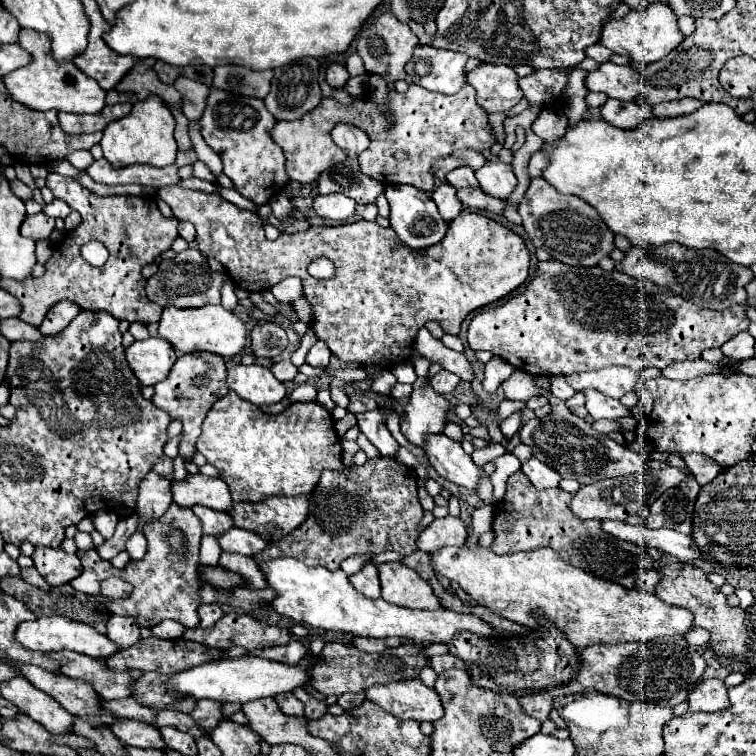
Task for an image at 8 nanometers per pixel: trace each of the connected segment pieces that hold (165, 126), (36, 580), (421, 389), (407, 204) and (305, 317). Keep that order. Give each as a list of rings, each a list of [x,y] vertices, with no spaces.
[[[151,96],[147,100],[139,100],[137,104],[133,104],[133,110],[129,116],[111,122],[111,126],[103,130],[103,138],[101,138],[103,156],[115,168],[123,168],[131,164],[149,164],[149,166],[159,166],[159,168],[169,166],[175,162],[175,154],[177,154],[173,128],[175,128],[175,120],[161,98]]]
[[[31,566],[31,568],[23,568],[21,570],[21,578],[27,582],[27,584],[31,584],[31,586],[37,586],[37,588],[41,588],[41,590],[49,590],[51,586],[37,574],[37,570]]]
[[[417,378],[409,404],[405,406],[405,414],[401,418],[403,436],[413,444],[423,446],[425,434],[443,432],[449,408],[449,402],[431,388],[427,378]]]
[[[391,184],[391,186],[387,186],[385,196],[387,196],[389,208],[391,208],[391,212],[389,212],[391,228],[397,232],[399,240],[401,240],[405,246],[415,248],[415,250],[423,250],[423,248],[429,248],[429,246],[437,244],[439,240],[445,238],[449,224],[443,222],[443,218],[437,214],[435,202],[433,202],[423,190],[419,190],[419,188],[415,188],[415,186]]]
[[[299,298],[297,302],[293,302],[293,308],[297,310],[301,322],[305,322],[305,324],[311,322],[311,318],[313,318],[313,316],[311,316],[311,306],[309,306],[309,302],[307,302],[305,298]]]

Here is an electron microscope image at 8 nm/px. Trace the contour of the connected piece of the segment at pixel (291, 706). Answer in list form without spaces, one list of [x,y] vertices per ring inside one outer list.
[[[279,694],[279,696],[275,696],[275,702],[279,704],[283,714],[287,714],[287,716],[303,716],[303,704],[293,694]]]

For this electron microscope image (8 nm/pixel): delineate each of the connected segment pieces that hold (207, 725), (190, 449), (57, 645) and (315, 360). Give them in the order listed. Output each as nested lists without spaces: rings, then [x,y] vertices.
[[[199,700],[197,708],[191,712],[191,718],[195,718],[195,722],[199,726],[203,726],[207,732],[211,732],[215,728],[215,724],[219,724],[223,720],[223,704],[211,702],[211,700]]]
[[[195,352],[195,354],[183,354],[177,358],[177,362],[171,368],[171,374],[155,386],[153,404],[161,410],[165,410],[173,420],[183,422],[183,440],[181,440],[181,454],[185,462],[191,460],[195,452],[195,442],[201,434],[201,424],[211,410],[211,406],[225,396],[229,390],[225,386],[225,362],[217,354],[209,352]]]
[[[43,616],[37,618],[33,622],[23,622],[17,628],[15,634],[17,642],[21,642],[25,648],[29,650],[37,650],[37,652],[59,652],[59,650],[73,650],[77,654],[85,654],[91,658],[107,658],[107,654],[115,654],[115,650],[119,650],[115,646],[115,642],[111,642],[107,636],[99,634],[97,630],[93,630],[91,626],[83,624],[83,622],[75,622],[71,618],[63,618],[63,616]]]
[[[318,340],[309,350],[306,356],[306,363],[312,367],[326,368],[330,362],[331,352],[325,342]]]

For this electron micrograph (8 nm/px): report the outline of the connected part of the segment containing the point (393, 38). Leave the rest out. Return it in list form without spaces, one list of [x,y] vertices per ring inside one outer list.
[[[385,12],[359,34],[357,52],[359,52],[363,66],[369,74],[379,74],[379,76],[383,76],[385,82],[393,84],[393,82],[405,78],[405,64],[411,60],[413,48],[417,44],[419,44],[417,36],[411,34],[409,28],[403,22],[399,22],[391,12]]]

